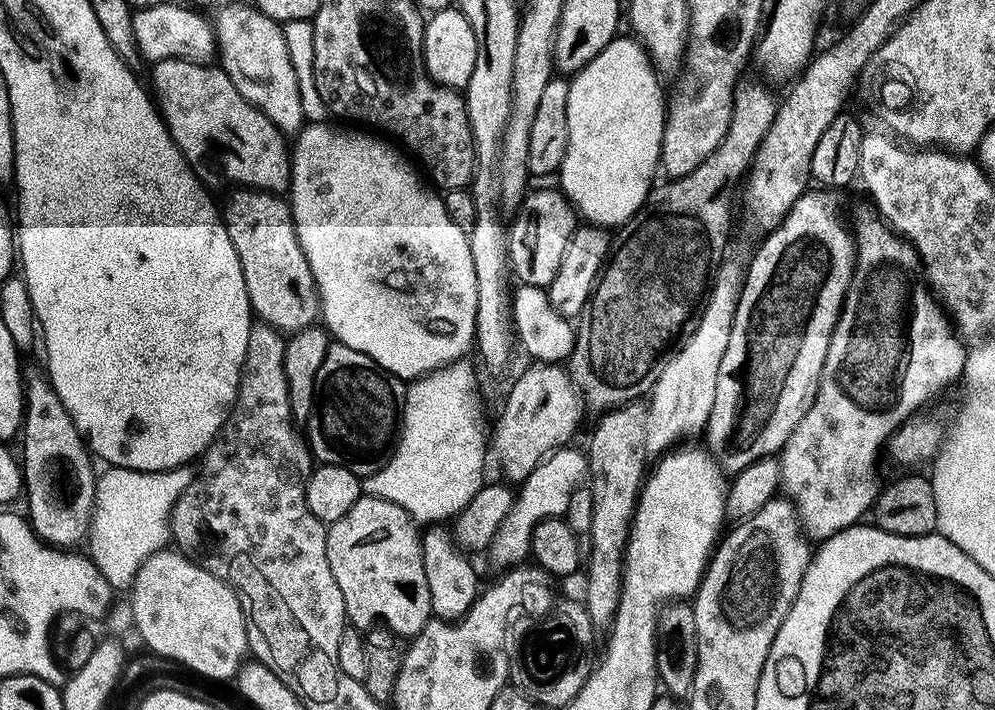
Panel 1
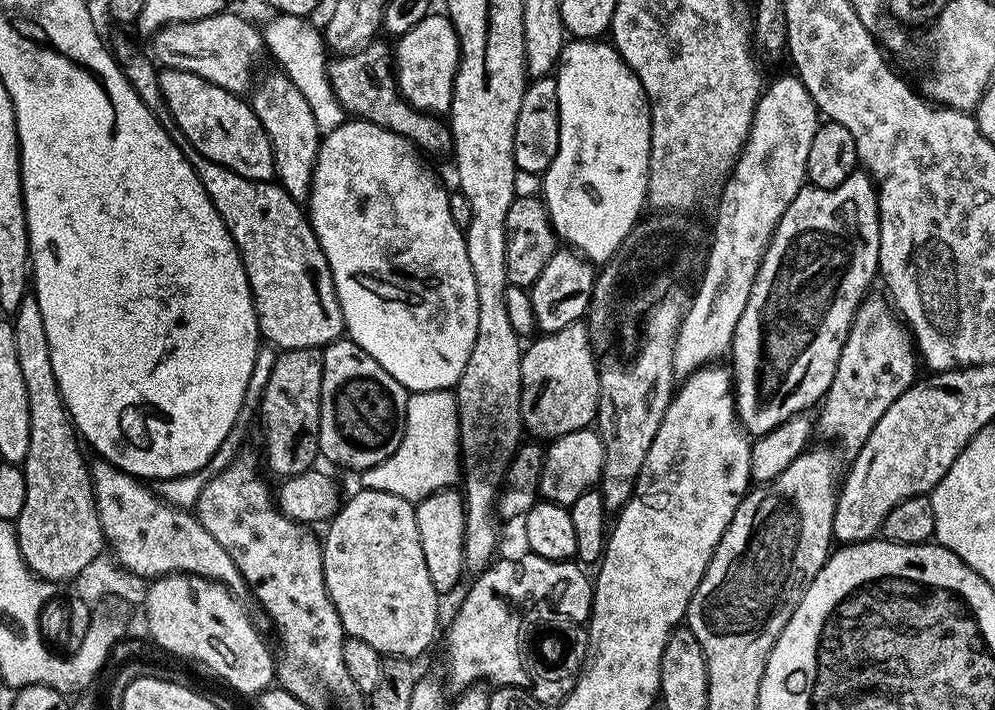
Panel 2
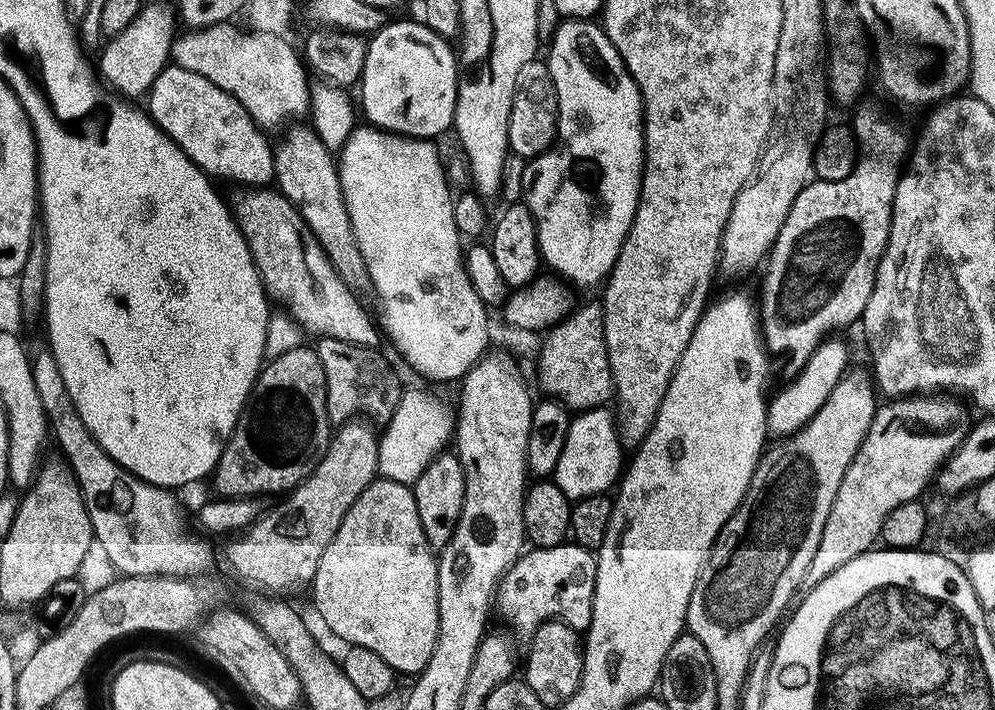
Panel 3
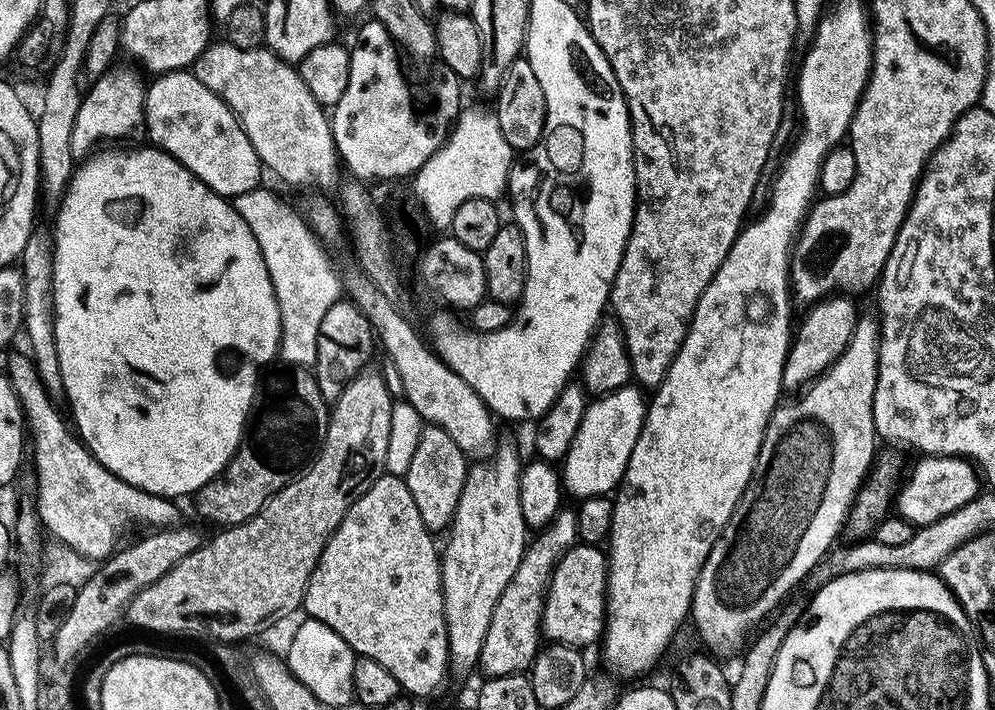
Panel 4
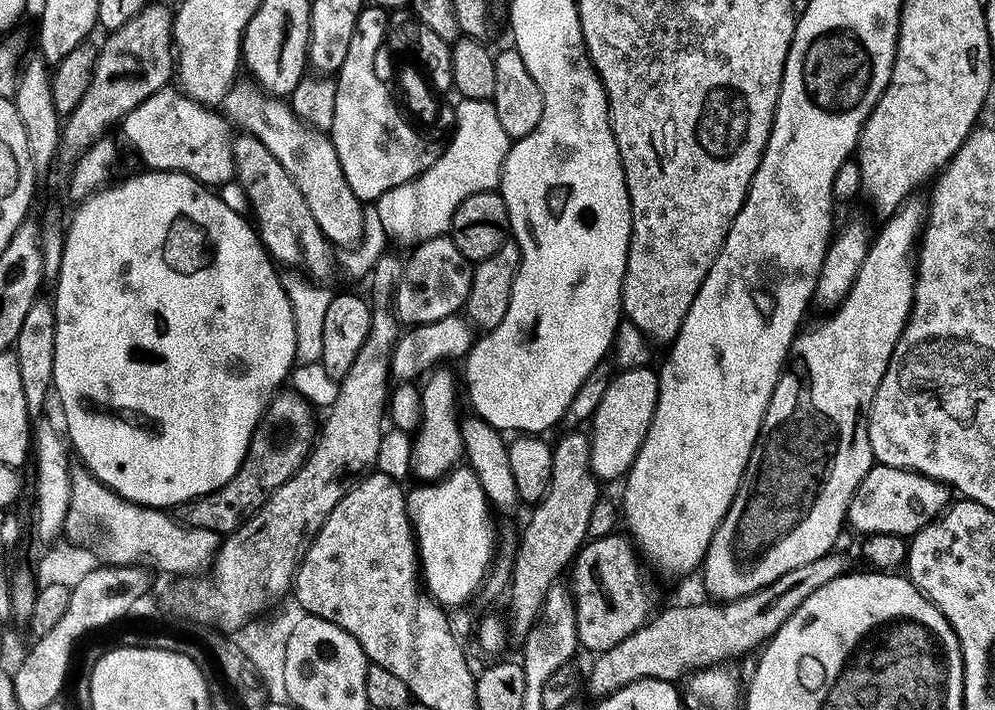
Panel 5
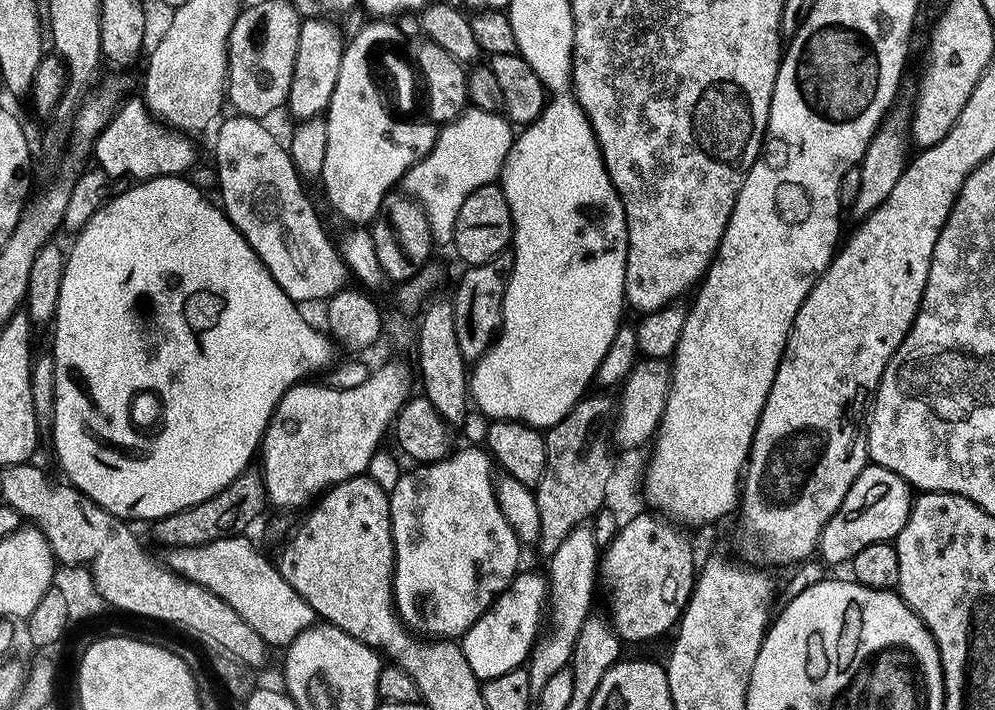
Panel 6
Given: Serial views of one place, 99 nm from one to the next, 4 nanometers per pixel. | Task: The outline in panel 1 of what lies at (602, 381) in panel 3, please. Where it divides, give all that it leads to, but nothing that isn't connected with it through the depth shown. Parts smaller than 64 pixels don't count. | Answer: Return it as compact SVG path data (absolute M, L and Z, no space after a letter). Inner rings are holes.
M536 362L531 366L513 382L496 424L496 436L494 432L496 456L504 467L503 479L508 482L523 482L553 452L571 445L586 413L576 383L560 364Z

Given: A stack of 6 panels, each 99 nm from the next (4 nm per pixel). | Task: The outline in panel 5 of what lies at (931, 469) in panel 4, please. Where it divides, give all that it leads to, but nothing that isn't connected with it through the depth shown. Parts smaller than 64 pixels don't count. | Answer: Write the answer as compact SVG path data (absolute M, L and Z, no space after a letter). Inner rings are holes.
M873 463L872 469L866 474L866 478L862 478L852 496L846 524L849 529L852 527L864 536L894 534L911 538L948 507L948 495L950 489L947 484L939 484L917 472L907 472L905 468Z

